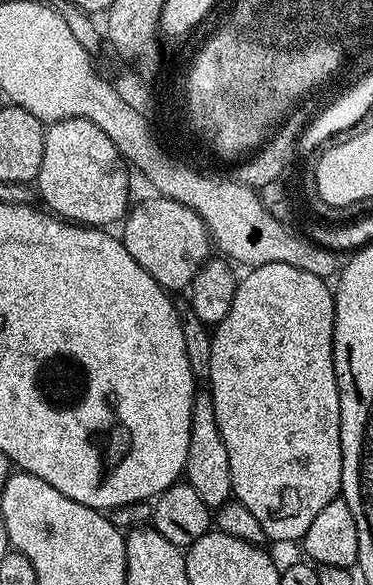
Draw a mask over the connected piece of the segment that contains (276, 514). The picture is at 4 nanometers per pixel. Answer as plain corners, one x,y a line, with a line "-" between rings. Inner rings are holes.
268,263
255,265
245,278
239,280
238,290
232,299
232,307
228,307
228,315
213,326
211,336
211,375
208,380
208,392
214,400
216,423
220,427
220,435
224,435
224,447
228,447
228,467
232,467
233,496
252,515
256,515
260,527
264,527
267,538
273,541
297,542
312,527
312,519
328,507
342,491
342,444
340,443
340,395
334,370
334,294
331,286
323,278
312,275
308,271
300,271
300,267
292,267
288,263

